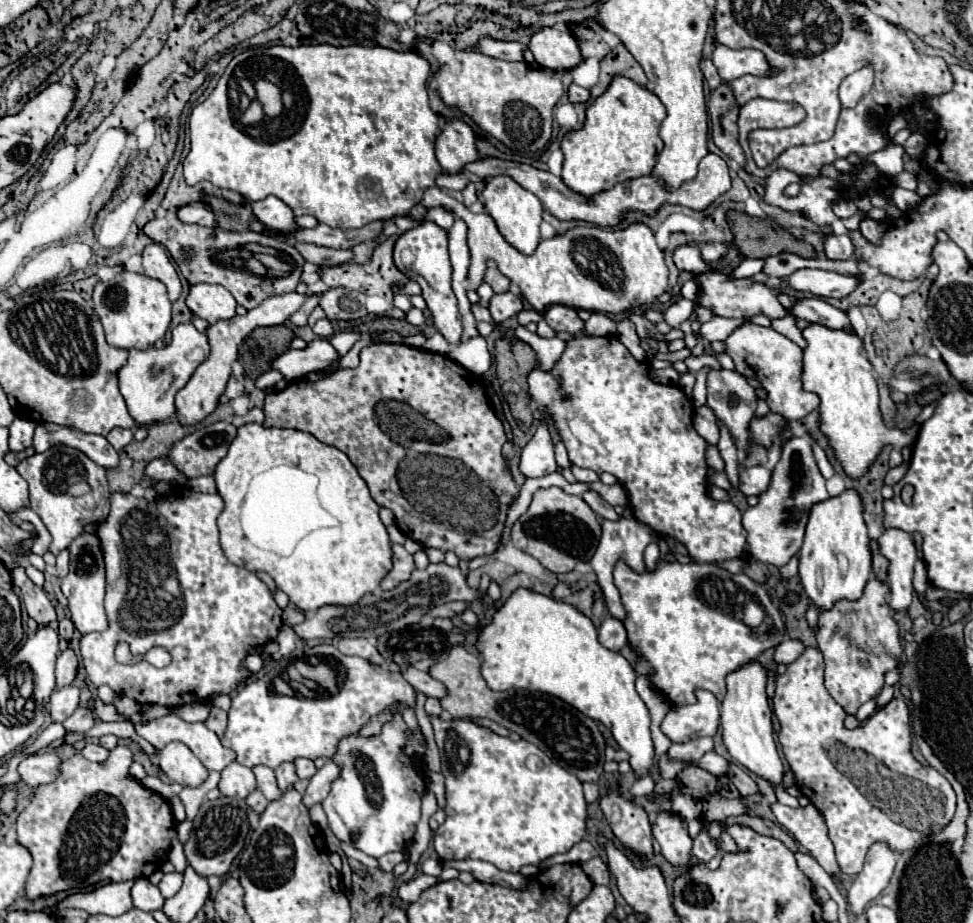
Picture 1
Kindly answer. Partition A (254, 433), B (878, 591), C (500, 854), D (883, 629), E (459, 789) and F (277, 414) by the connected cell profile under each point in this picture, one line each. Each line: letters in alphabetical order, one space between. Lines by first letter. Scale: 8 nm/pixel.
A
B D
C E
F

